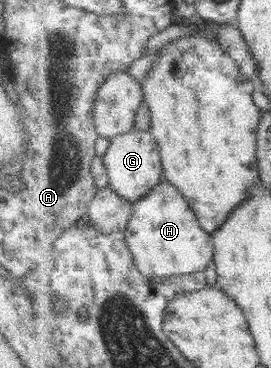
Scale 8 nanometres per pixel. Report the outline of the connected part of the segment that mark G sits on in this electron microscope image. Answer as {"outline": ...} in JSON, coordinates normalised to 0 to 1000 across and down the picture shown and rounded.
{"outline":[[[487,353],[413,375],[413,394],[380,427],[399,462],[406,508],[461,543],[502,552],[605,484],[605,448],[565,361],[554,353]]]}

